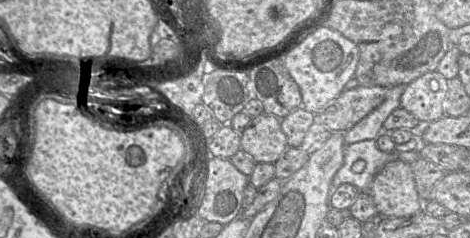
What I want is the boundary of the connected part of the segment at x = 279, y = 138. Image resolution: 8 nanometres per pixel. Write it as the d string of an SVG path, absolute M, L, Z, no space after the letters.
M274 115L253 117L241 134L241 149L256 163L275 163L288 147L281 119Z

